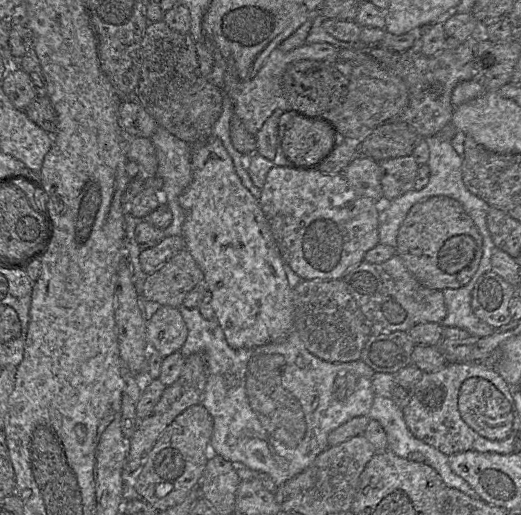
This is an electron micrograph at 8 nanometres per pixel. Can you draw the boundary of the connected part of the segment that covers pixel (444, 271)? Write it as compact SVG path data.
M433 196L411 207L402 222L396 243L398 255L410 273L432 290L458 289L478 269L482 236L461 203L447 196Z

